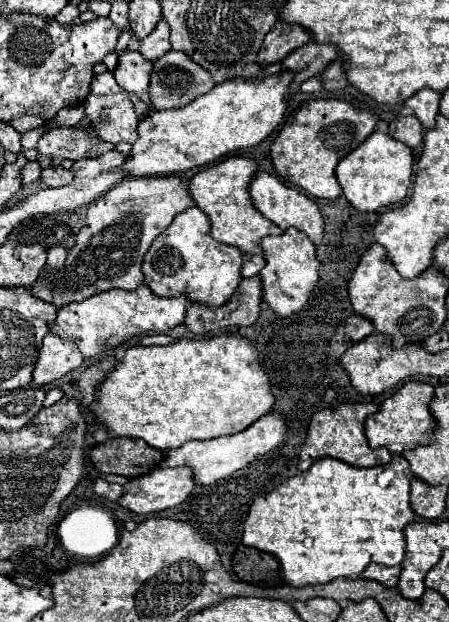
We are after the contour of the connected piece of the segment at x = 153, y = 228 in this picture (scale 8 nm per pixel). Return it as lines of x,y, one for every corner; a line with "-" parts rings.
126,177
100,199
88,205
86,223
80,227
62,269
42,271
30,293
56,307
88,299
110,289
134,291
142,285
142,259
154,237
170,225
174,215
194,205
188,187
180,177

